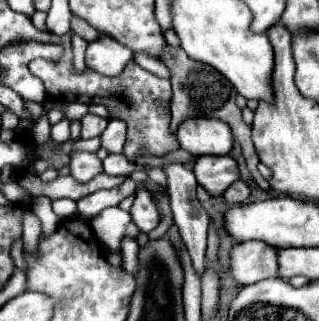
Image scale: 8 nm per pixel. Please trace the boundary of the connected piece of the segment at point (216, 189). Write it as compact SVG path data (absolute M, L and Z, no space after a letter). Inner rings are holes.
M204 155L194 161L194 175L210 195L222 195L234 181L240 179L238 165L230 155Z

